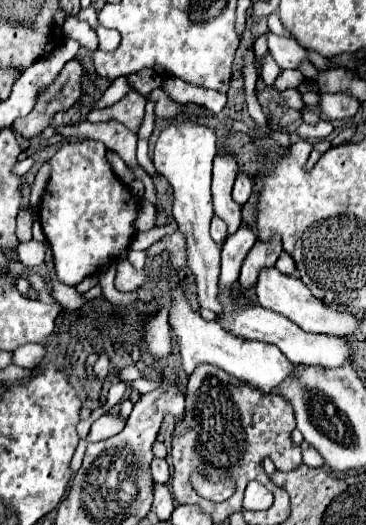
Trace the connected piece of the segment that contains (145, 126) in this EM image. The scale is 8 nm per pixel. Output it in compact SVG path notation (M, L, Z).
M148 100L146 102L146 116L142 120L142 126L138 130L138 136L146 136L150 138L152 130L154 130L154 120L156 120L156 114L154 114L154 100Z

